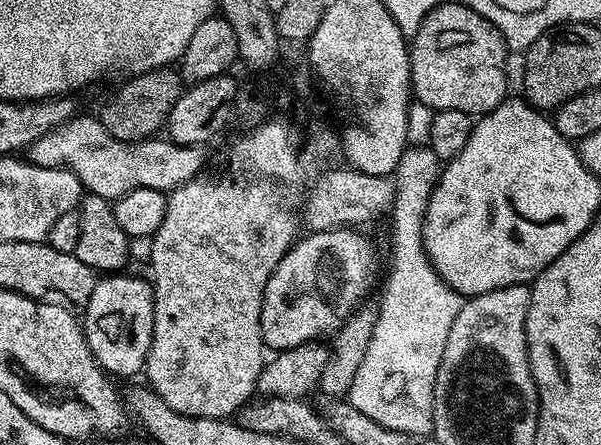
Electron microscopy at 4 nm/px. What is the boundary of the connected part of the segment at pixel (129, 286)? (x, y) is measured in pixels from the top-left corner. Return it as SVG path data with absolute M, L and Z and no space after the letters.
M110 273L99 278L96 289L92 289L92 297L86 303L84 314L84 330L86 344L94 355L94 362L111 376L134 375L146 366L148 349L152 345L152 325L154 324L154 292L151 284L127 273Z

